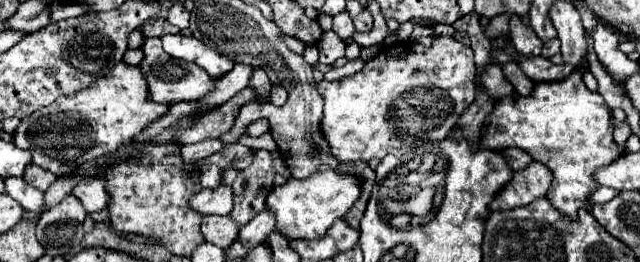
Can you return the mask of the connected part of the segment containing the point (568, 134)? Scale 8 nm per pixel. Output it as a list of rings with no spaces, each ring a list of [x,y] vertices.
[[[584,56],[568,78],[558,82],[536,82],[528,96],[514,94],[500,98],[486,116],[480,138],[484,150],[514,146],[548,166],[554,180],[546,198],[570,218],[574,218],[580,208],[588,206],[590,194],[598,188],[592,178],[594,170],[612,164],[624,152],[612,140],[612,110],[606,106],[604,98],[598,92],[590,92],[582,80],[588,66],[588,58]]]

